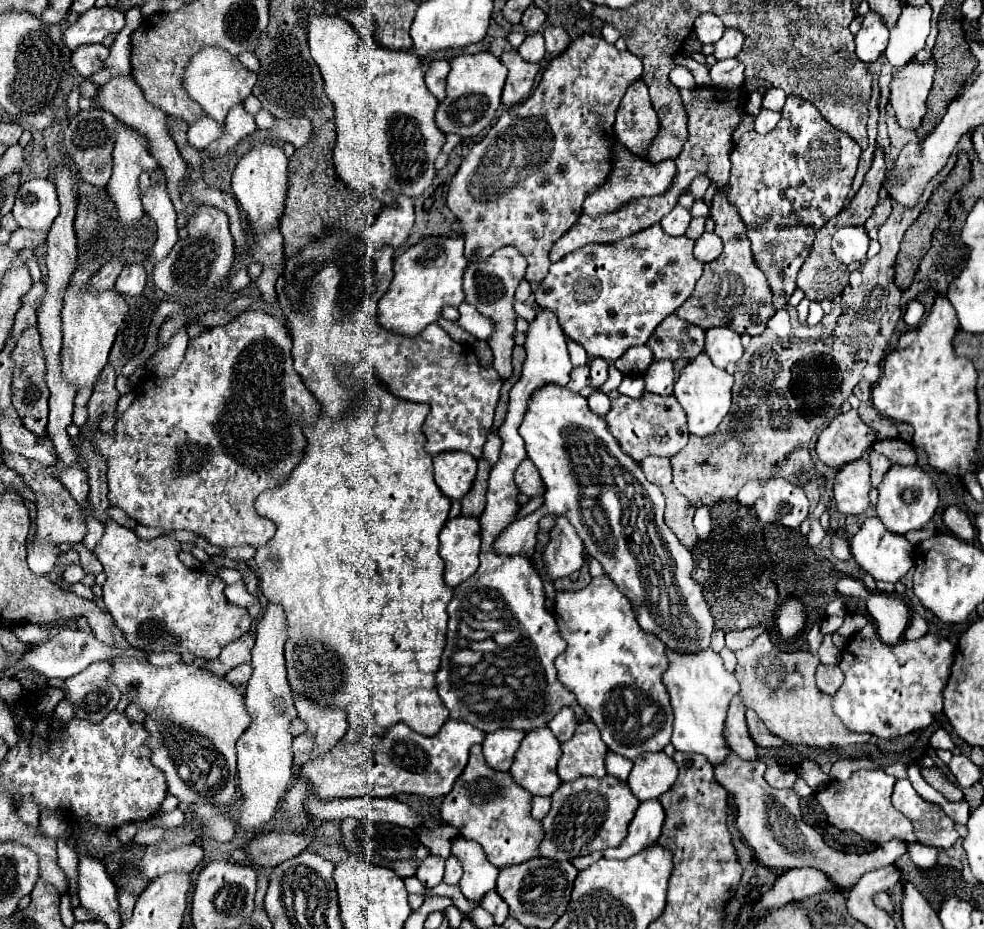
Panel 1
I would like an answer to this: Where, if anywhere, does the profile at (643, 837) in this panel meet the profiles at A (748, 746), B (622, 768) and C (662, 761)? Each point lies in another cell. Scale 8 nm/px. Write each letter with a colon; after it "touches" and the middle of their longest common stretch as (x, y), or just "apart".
A: apart
B: apart
C: touches (648, 799)

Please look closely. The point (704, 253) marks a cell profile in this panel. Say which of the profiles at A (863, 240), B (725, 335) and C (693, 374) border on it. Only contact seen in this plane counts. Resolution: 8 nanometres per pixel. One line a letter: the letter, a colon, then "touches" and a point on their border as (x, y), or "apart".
A: apart
B: apart
C: apart

